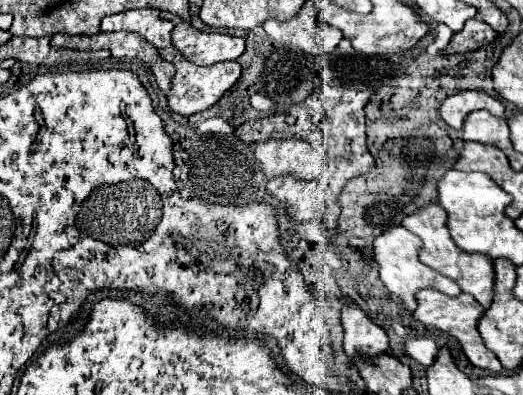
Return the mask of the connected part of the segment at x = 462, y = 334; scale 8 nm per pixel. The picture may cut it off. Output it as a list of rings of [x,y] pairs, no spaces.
[[[420,290],[416,298],[418,298],[418,308],[414,312],[414,318],[418,322],[422,322],[426,328],[438,328],[438,330],[454,336],[462,344],[464,354],[468,356],[468,360],[474,366],[478,366],[482,370],[490,370],[490,372],[500,372],[502,370],[502,364],[500,364],[498,356],[492,350],[486,348],[480,332],[476,330],[476,324],[480,322],[480,316],[484,316],[484,308],[482,308],[480,302],[476,302],[474,296],[460,294],[456,298],[450,298],[450,296],[444,296],[442,292],[436,292],[436,290]]]

